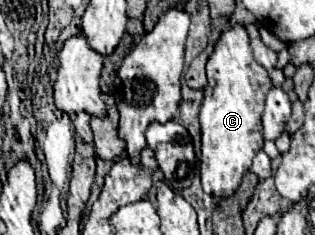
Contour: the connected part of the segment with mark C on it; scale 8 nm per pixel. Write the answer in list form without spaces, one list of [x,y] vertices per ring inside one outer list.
[[[232,26],[226,30],[214,46],[208,58],[206,74],[208,86],[204,88],[204,102],[200,108],[202,126],[202,154],[200,154],[200,176],[206,194],[228,198],[236,192],[244,172],[252,166],[252,158],[262,150],[262,108],[258,106],[258,94],[250,82],[252,66],[250,38],[244,26]]]

